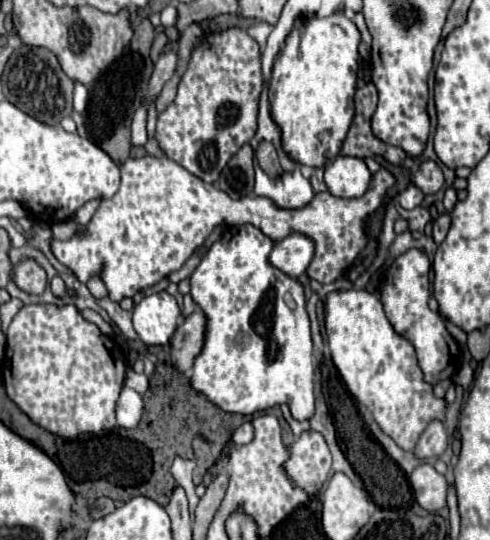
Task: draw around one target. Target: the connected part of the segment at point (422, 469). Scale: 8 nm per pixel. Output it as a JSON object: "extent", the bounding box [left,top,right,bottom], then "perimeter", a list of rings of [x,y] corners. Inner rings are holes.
{"extent":[410,464,448,512],"perimeter":[[[430,464],[418,466],[410,476],[410,484],[416,502],[428,512],[440,512],[442,508],[446,508],[448,482]]]}

